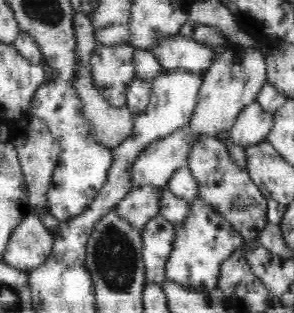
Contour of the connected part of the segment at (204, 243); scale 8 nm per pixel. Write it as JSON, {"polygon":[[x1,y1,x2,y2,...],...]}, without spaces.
{"polygon":[[195,199,191,208,193,215,189,217,188,223,181,227,175,226,177,243,165,273,167,279,176,281,185,288,190,287,197,293,211,292,216,287,221,264,236,249,243,247,246,241,239,232,232,229,227,218,215,213,212,207,207,207,200,199]]}

